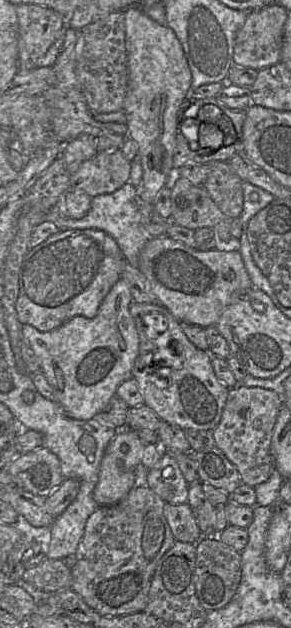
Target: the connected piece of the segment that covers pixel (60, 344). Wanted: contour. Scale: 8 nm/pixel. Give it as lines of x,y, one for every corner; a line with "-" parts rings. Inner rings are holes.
120,278
101,302
94,318
74,316
47,332
28,324
22,326
22,339
33,349
41,372
56,392
57,403
70,418
92,419
116,394
117,387
132,377
139,354
139,335
129,310
132,302
128,285

